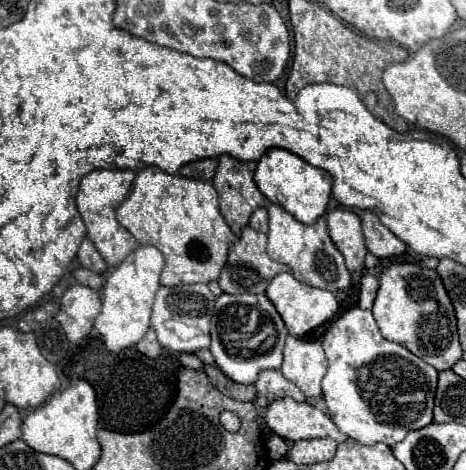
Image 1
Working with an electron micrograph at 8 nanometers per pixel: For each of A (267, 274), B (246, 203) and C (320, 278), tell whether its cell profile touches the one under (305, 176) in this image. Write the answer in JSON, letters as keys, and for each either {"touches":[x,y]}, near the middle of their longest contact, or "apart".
{"A":"apart","B":{"touches":[257,186]},"C":{"touches":[293,216]}}

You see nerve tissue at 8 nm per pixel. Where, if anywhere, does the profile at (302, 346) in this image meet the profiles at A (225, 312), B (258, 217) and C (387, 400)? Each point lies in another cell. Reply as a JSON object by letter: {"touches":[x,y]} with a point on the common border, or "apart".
{"A":{"touches":[282,351]},"B":"apart","C":{"touches":[325,372]}}

